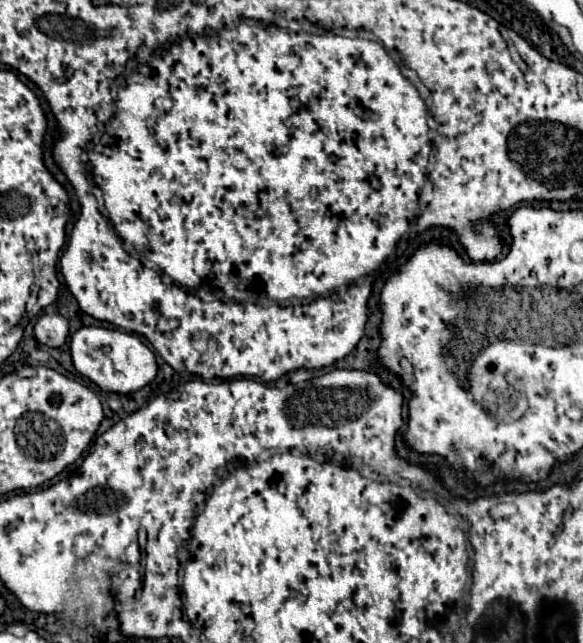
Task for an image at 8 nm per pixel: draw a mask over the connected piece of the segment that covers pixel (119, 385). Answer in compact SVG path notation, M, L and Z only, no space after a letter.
M85 326L71 336L71 358L79 374L91 378L101 390L131 394L147 386L157 376L155 354L135 336L123 330Z

